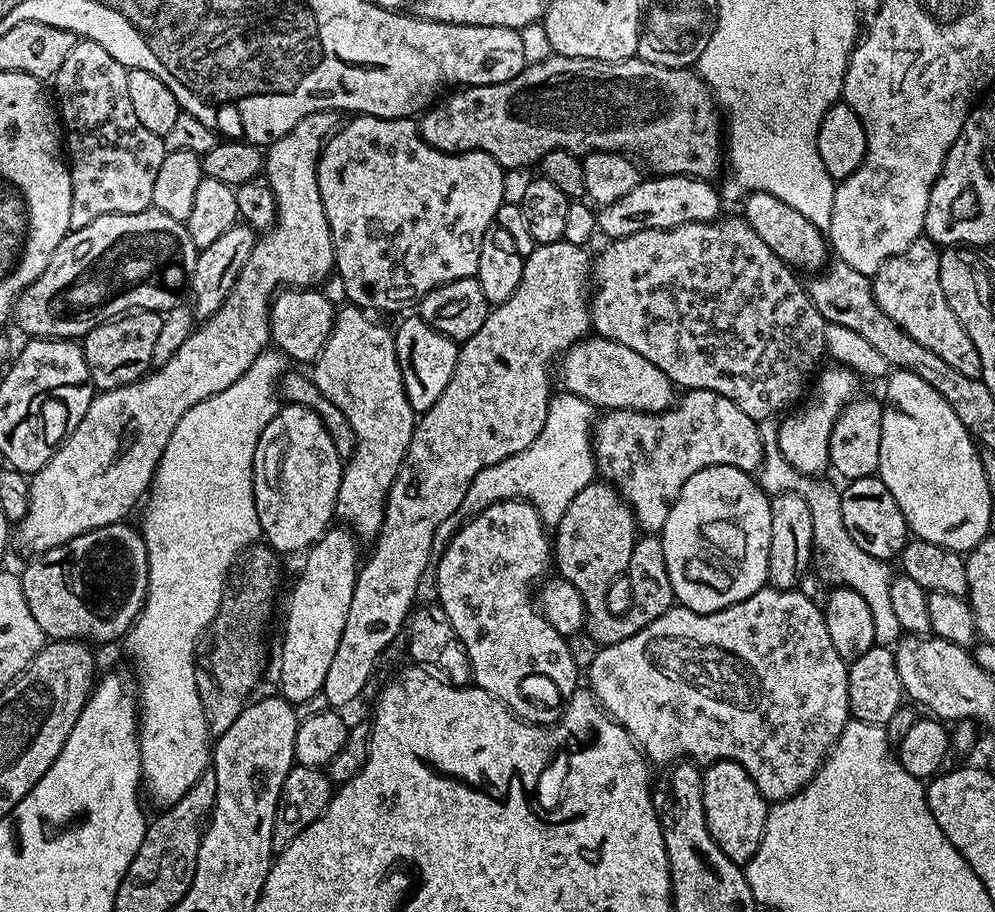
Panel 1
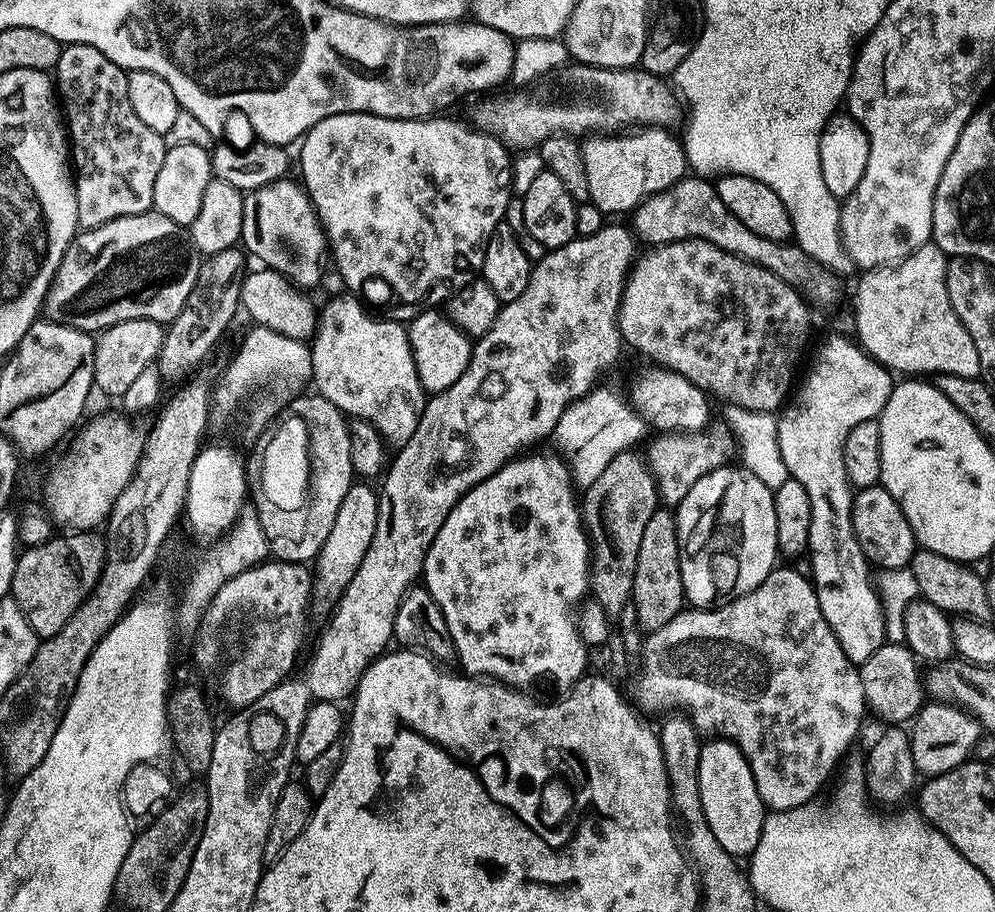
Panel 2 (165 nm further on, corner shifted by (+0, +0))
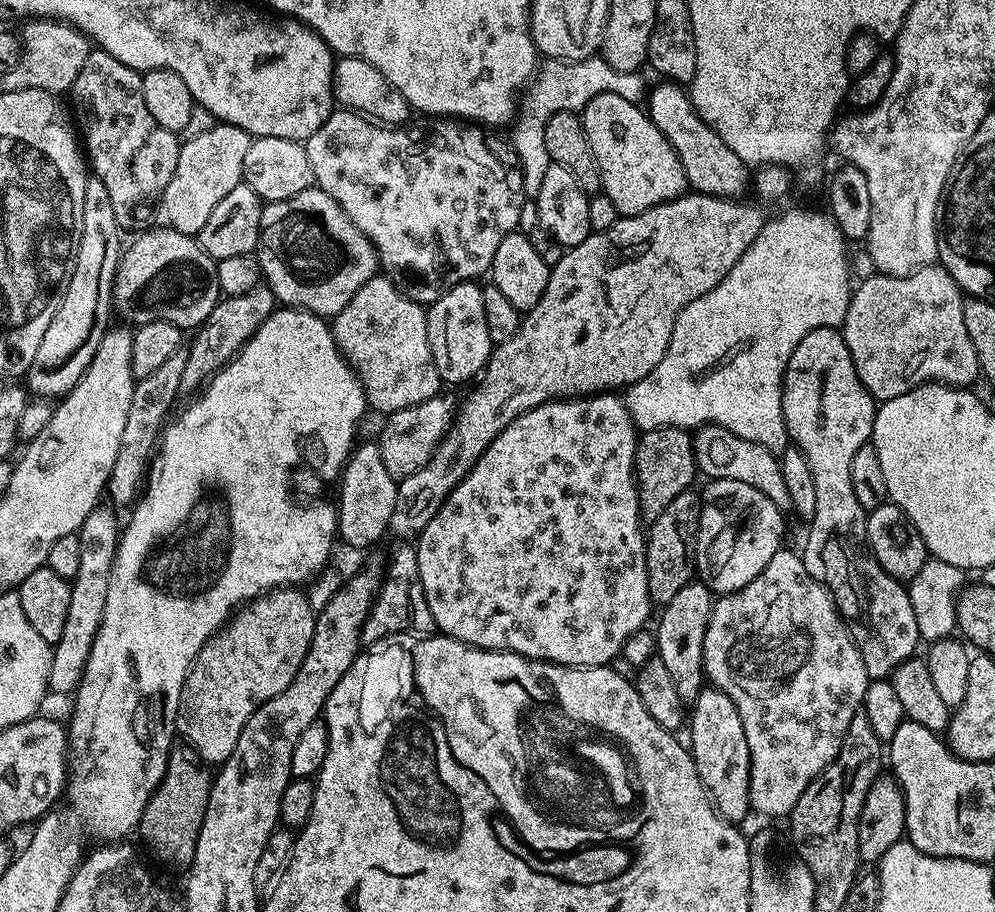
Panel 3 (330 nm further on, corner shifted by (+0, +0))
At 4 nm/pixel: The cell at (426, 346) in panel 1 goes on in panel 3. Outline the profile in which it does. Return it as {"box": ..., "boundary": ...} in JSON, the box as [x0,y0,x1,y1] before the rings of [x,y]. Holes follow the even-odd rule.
{"box":[426,282,494,385],"boundary":[[[465,282],[445,287],[432,305],[427,305],[426,334],[430,342],[430,354],[445,385],[471,381],[484,371],[484,365],[494,347],[482,306],[484,293],[476,282]],[[441,295],[441,296],[440,296]],[[472,376],[472,377],[471,377]]]}

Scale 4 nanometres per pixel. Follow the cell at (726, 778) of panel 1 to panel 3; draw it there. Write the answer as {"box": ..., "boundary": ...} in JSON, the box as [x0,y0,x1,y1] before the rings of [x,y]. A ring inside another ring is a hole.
{"box":[692,686,752,822],"boundary":[[[708,686],[696,699],[692,714],[692,760],[700,775],[700,781],[708,790],[708,795],[723,819],[740,822],[750,812],[750,785],[752,763],[748,753],[746,734],[742,730],[742,718],[724,692]]]}

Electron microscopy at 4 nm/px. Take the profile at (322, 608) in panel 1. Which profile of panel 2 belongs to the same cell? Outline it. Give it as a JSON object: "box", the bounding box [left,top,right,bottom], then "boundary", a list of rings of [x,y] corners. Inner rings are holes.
{"box":[314,482,380,601],"boundary":[[[354,482],[350,490],[346,490],[346,498],[342,498],[342,506],[338,506],[338,518],[334,518],[334,526],[330,526],[330,534],[314,561],[314,596],[317,601],[339,600],[358,566],[362,566],[366,550],[370,550],[374,530],[378,526],[380,502],[377,489],[375,492],[368,484],[371,483]]]}

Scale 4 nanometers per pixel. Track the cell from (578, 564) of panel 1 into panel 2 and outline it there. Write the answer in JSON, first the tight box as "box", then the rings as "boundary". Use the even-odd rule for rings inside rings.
{"box":[582,450,686,633],"boundary":[[[636,450],[619,452],[594,478],[594,482],[587,485],[582,492],[582,519],[590,535],[590,592],[595,600],[600,603],[602,610],[610,618],[616,618],[619,611],[629,604],[638,602],[637,622],[645,633],[658,630],[670,622],[679,612],[685,611],[686,601],[680,566],[674,566],[674,556],[658,556],[658,578],[648,578],[648,588],[638,590],[638,600],[631,600],[634,574],[638,566],[638,549],[642,546],[642,533],[646,530],[646,522],[656,513],[658,507],[658,485],[656,473],[652,471],[649,461],[644,460]]]}

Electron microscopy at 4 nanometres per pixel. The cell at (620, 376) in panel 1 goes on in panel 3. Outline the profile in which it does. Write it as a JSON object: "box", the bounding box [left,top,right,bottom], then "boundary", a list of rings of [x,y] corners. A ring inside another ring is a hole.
{"box":[694,422,791,510],"boundary":[[[708,422],[699,431],[701,432],[694,436],[694,453],[696,467],[703,475],[705,472],[712,480],[746,482],[762,494],[766,494],[766,498],[770,498],[774,506],[782,510],[791,507],[790,496],[786,494],[786,482],[782,478],[782,470],[775,453],[772,453],[766,446],[758,446],[758,442],[738,438],[720,424]]]}

